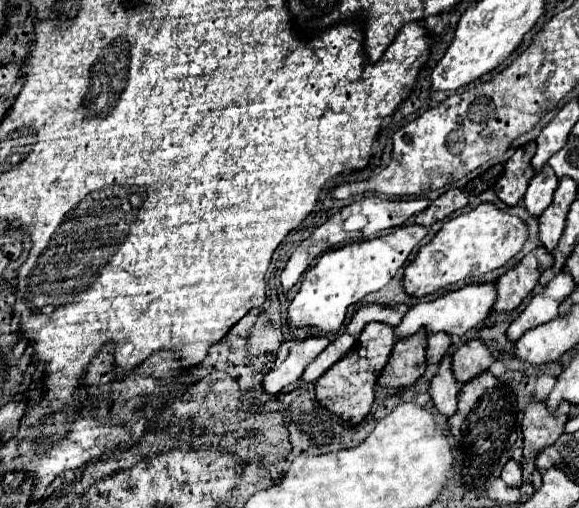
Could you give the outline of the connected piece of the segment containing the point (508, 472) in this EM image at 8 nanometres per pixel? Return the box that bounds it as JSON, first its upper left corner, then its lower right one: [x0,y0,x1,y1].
[501,460,523,488]

